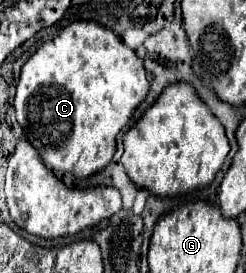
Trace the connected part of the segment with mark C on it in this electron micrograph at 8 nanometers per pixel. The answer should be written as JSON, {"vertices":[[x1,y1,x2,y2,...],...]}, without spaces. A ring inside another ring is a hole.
{"vertices":[[78,20,66,26,56,38,44,42,22,66,16,88,16,116,28,142,40,152,46,166,56,172,70,172,88,178,110,164,116,152,116,134,130,122,138,104,146,98,150,82,142,60,110,28,92,20]]}

